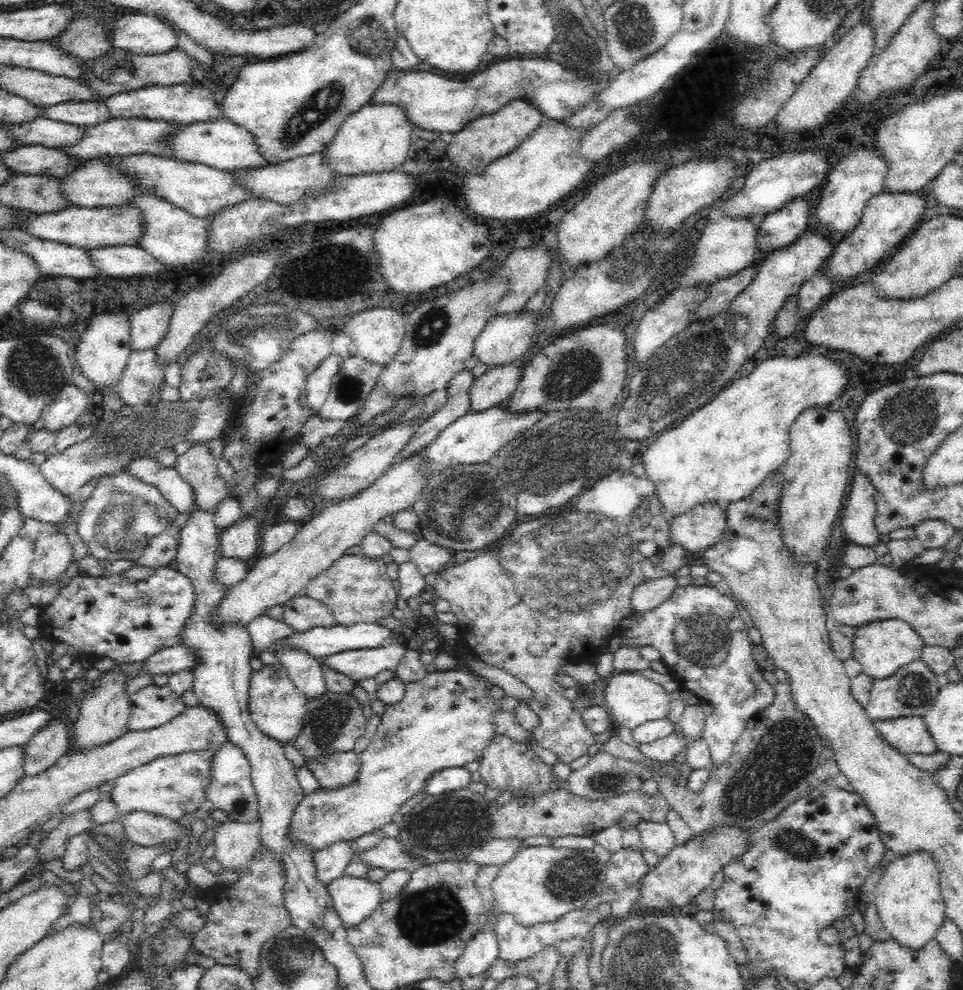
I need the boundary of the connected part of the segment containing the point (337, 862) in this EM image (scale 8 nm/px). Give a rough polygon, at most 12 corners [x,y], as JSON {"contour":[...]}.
{"contour":[[348,841],[313,854],[316,878],[327,888],[344,875],[351,859]]}

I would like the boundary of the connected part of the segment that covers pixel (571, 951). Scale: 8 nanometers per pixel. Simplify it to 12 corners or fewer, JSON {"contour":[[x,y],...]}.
{"contour":[[610,902],[525,927],[502,912],[497,958],[518,961],[553,947],[567,966],[589,960],[592,929],[611,919]]}

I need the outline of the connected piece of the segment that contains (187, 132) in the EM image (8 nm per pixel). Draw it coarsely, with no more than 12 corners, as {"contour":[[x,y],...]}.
{"contour":[[227,119],[179,125],[170,156],[225,171],[275,163]]}

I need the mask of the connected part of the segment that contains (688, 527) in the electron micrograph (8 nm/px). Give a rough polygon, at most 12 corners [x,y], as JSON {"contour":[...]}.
{"contour":[[721,502],[671,518],[670,541],[689,554],[724,534]]}

